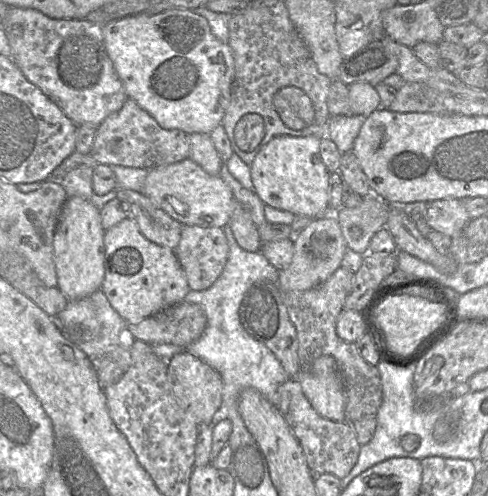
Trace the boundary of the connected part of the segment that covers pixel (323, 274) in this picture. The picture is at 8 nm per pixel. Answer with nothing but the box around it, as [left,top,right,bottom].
[279,217,347,291]

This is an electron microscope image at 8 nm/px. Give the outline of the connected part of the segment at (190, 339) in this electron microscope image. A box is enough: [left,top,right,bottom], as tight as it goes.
[128,301,207,348]

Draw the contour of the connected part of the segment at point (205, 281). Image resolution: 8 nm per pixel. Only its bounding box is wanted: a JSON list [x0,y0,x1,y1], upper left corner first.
[174,225,229,291]

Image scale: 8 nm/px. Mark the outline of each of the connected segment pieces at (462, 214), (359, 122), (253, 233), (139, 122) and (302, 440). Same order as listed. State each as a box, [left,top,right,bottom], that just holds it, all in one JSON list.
[[425,199,471,238],[326,114,368,153],[229,202,263,252],[90,98,190,170],[278,378,361,479]]

